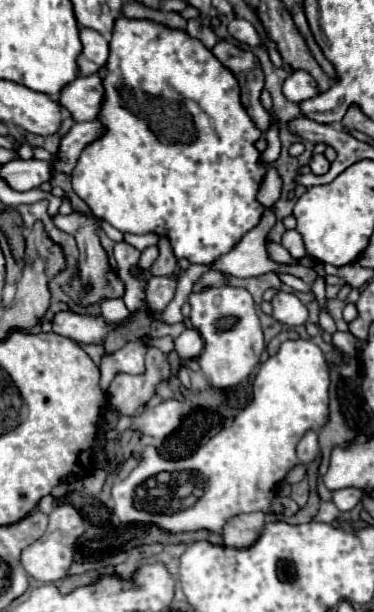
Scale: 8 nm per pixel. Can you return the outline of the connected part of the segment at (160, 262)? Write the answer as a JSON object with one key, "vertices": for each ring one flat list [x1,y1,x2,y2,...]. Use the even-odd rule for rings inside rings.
{"vertices":[[162,236,160,242,158,242,158,250,160,250,160,256,158,256,158,260,154,262,154,266,152,266,152,274,154,274,154,276,172,276,174,270,176,270,178,260,176,260,176,256,172,254,170,242,168,242,164,236]]}

